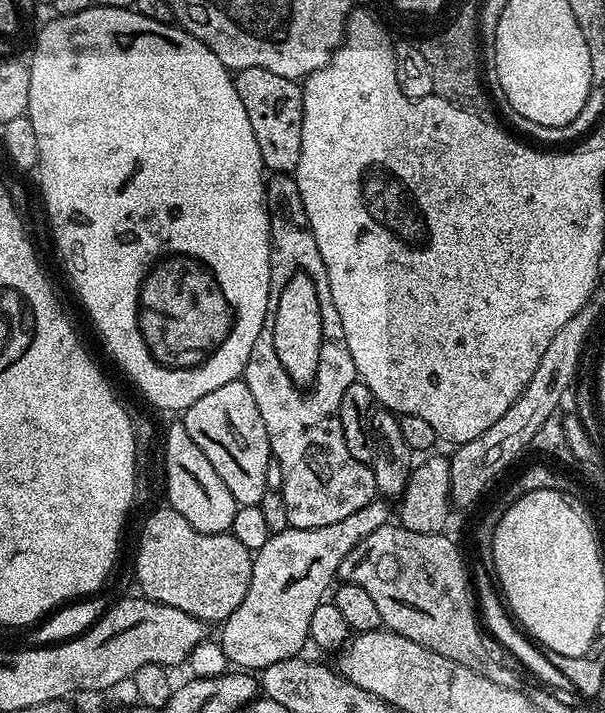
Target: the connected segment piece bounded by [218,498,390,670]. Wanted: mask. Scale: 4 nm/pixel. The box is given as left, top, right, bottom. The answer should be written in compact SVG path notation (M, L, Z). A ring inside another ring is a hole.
M380 498L371 500L369 504L362 506L362 510L354 510L354 514L349 514L342 518L342 522L334 522L330 526L318 526L310 530L287 528L269 535L266 546L259 548L252 557L252 577L246 590L246 598L242 598L238 610L234 610L234 614L223 621L221 628L224 629L218 635L218 643L222 646L229 665L240 670L261 670L282 659L299 657L304 652L304 644L309 643L310 614L318 610L318 606L329 595L342 558L346 558L346 554L358 541L366 538L366 534L372 534L374 530L389 523L388 508L383 503L387 504Z

